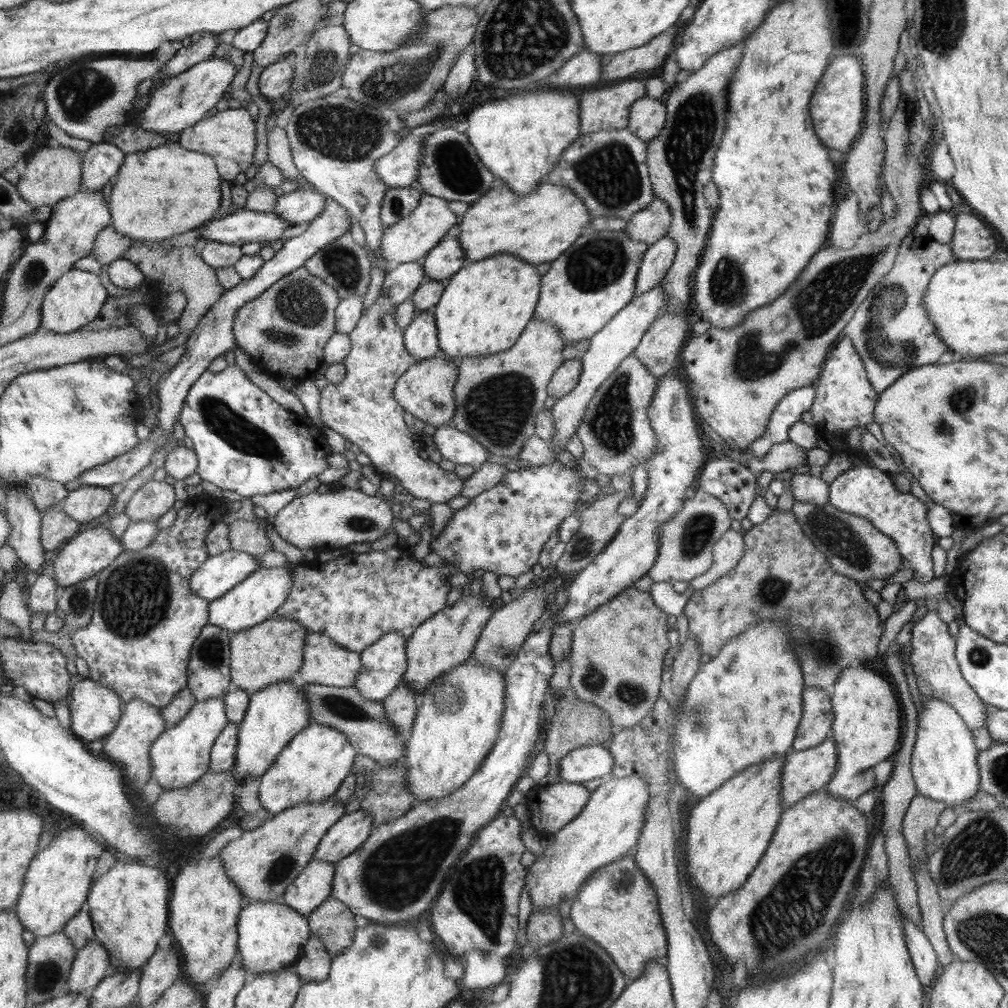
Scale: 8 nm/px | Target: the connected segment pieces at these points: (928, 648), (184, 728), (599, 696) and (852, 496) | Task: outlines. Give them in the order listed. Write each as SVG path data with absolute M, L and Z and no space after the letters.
M930 610L913 626L911 633L913 650L910 662L923 702L932 697L938 697L941 701L947 702L962 717L971 731L974 728L986 727L987 712L991 707L974 692L963 677L955 657L957 640L948 633L948 625L942 622L936 611Z
M222 696L197 702L176 725L167 727L152 743L149 750L151 776L165 790L184 788L200 779L209 770L210 753L214 741L228 724Z
M632 586L576 622L569 654L572 668L570 690L581 701L599 706L609 716L615 730L636 726L652 712L659 699L663 660L669 648L667 618L668 615L656 606L649 592Z
M869 464L842 472L833 483L829 484L828 504L842 512L867 518L882 534L892 538L903 560L911 562L914 580L930 582L935 578L931 559L935 541L927 519L927 505L911 492L904 494L896 490L888 473Z

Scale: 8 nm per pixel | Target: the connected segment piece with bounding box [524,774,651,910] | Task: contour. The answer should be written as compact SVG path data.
M639 774L625 776L624 778L608 777L596 790L591 791L590 798L586 802L584 810L564 826L558 834L554 835L554 842L544 847L543 856L536 857L534 864L527 868L525 878L525 889L530 895L533 909L549 910L549 908L559 909L564 898L573 900L575 893L579 891L581 885L588 881L588 878L598 871L598 869L620 860L630 850L635 849L638 838L644 830L646 822L646 810L650 802L650 784L648 784Z

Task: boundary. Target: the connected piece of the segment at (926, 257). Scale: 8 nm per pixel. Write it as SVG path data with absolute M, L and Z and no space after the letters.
M913 233L906 235L901 242L893 267L890 272L873 288L869 295L861 302L852 315L850 322L843 328L844 336L852 342L856 353L864 364L870 385L880 395L890 387L897 378L906 372L925 365L936 365L940 357L949 352L946 343L940 339L936 327L932 325L927 310L923 305L928 283L932 275L941 266L953 263L956 260L949 244L940 244L932 240L930 236L914 236Z

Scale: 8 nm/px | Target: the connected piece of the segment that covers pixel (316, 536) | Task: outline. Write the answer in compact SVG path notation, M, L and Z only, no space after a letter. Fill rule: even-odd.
M331 484L330 491L323 494L318 493L316 490L306 495L294 497L288 505L278 511L273 526L286 542L290 542L290 544L300 549L320 551L321 549L346 547L354 542L372 543L380 540L389 530L393 530L393 522L392 509L390 509L390 506L382 496L370 496L362 493L360 489L354 490L353 488L344 488Z

